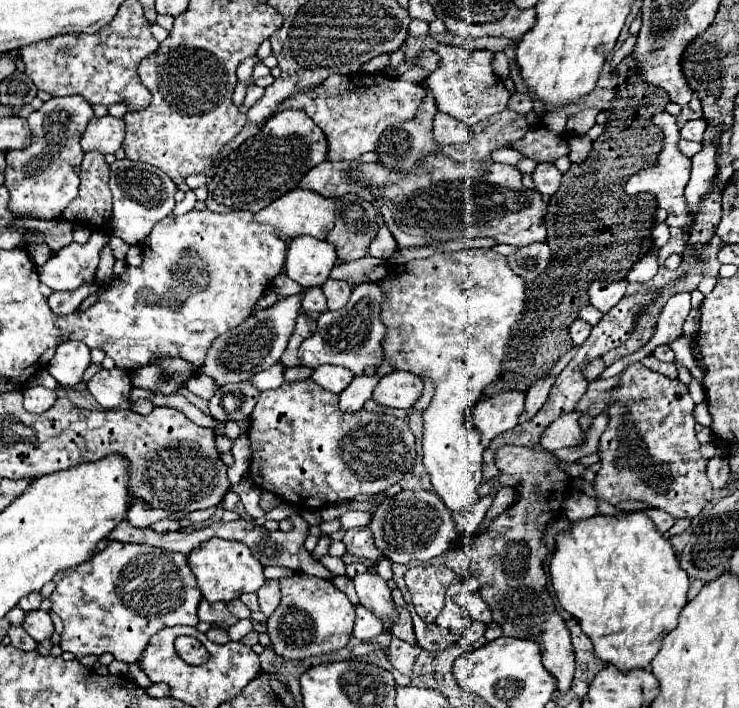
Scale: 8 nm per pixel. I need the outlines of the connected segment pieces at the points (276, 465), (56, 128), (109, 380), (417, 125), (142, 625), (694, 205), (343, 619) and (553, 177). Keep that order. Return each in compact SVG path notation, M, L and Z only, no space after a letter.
M314 380L284 382L276 390L260 394L254 412L250 414L250 468L248 476L260 490L268 490L280 496L284 502L296 508L322 508L328 504L354 500L358 494L378 494L400 482L416 460L414 434L406 420L388 414L376 414L358 410L354 414L342 412L338 406L338 394L322 390Z
M82 96L52 98L42 104L40 110L32 112L26 120L30 124L32 142L28 148L6 152L4 186L10 192L10 208L20 214L34 212L44 220L60 218L62 210L78 196L80 186L80 164L84 152L80 148L80 136L86 124L94 116L92 106Z
M102 368L90 380L88 390L102 408L106 408L106 410L120 408L128 402L130 376L124 370L118 370L118 368L112 368L112 370Z
M426 88L426 98L422 100L418 114L382 138L382 146L378 146L380 162L390 168L400 168L404 174L408 174L420 156L436 152L436 142L432 138L434 114L436 106L430 90Z
M110 542L92 560L64 572L52 594L52 610L64 622L60 640L60 648L64 652L72 652L76 658L82 658L86 654L100 656L104 652L110 652L120 662L138 662L138 654L142 654L142 648L146 648L150 636L160 628L178 624L196 626L196 610L200 600L202 594L196 586L196 576L192 574L186 556L146 544Z
M708 126L708 130L704 132L704 142L702 142L704 148L700 154L696 154L692 158L692 178L686 186L686 200L688 200L692 214L696 214L702 194L706 194L706 190L710 190L712 178L716 174L716 164L714 164L716 150L712 146L712 138L718 134L720 134L718 126Z
M294 574L280 580L282 602L268 618L268 634L272 648L286 660L304 660L308 656L340 650L348 644L354 628L354 604L330 580Z
M538 164L538 168L532 174L536 190L544 196L552 196L560 188L560 178L562 174L554 164Z

